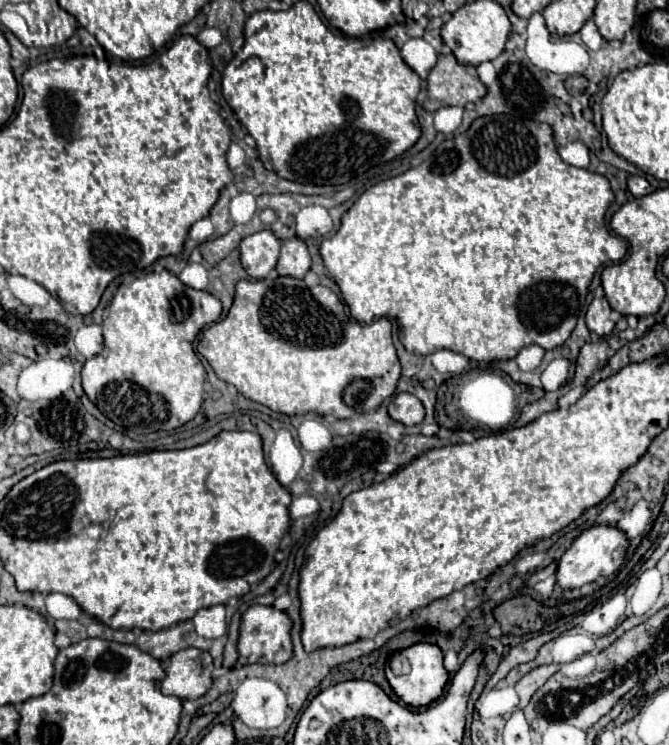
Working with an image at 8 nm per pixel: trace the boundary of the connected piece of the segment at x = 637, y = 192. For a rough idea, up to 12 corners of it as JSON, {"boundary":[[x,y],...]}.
{"boundary":[[642,176],[628,178],[628,190],[638,198],[652,192]]}

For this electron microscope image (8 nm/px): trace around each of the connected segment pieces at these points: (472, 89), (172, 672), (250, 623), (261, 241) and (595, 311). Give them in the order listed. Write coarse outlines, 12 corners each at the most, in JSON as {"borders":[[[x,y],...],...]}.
{"borders":[[[442,54],[422,108],[464,108],[484,94],[474,66]],[[184,648],[164,662],[162,694],[194,700],[212,684],[212,656]],[[274,606],[240,618],[238,656],[282,664],[292,656],[290,618]],[[260,230],[240,242],[248,276],[276,266],[280,240]],[[596,296],[586,312],[586,326],[598,336],[614,328],[612,310],[604,296]]]}

